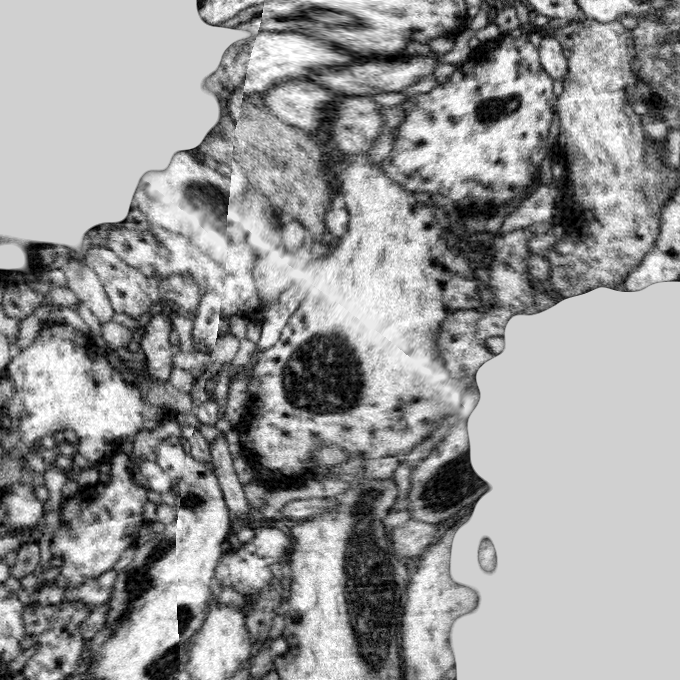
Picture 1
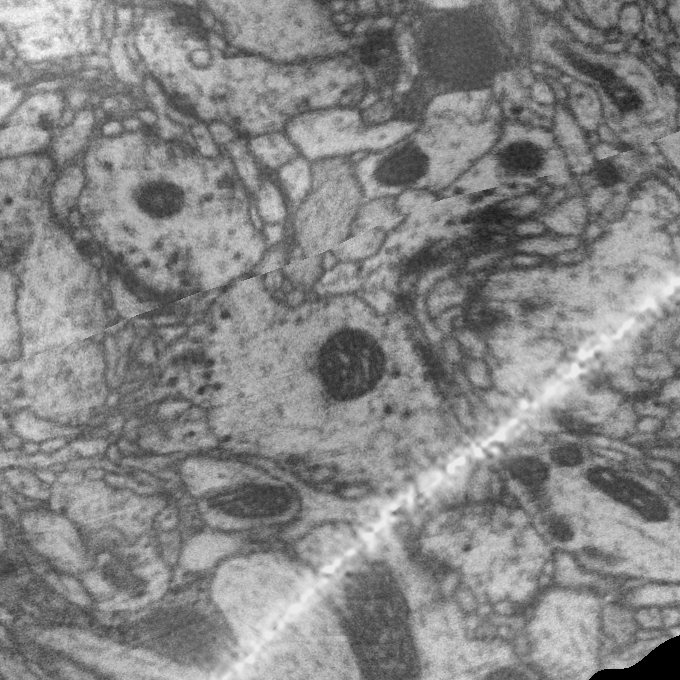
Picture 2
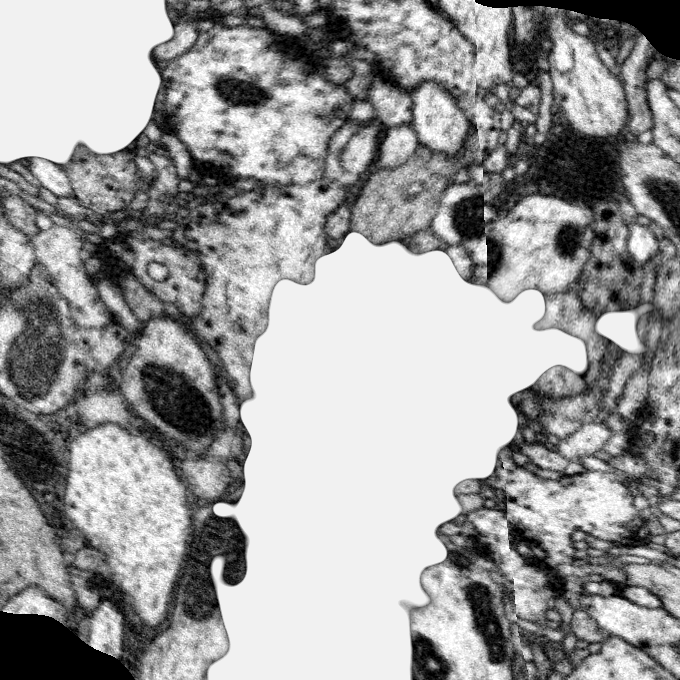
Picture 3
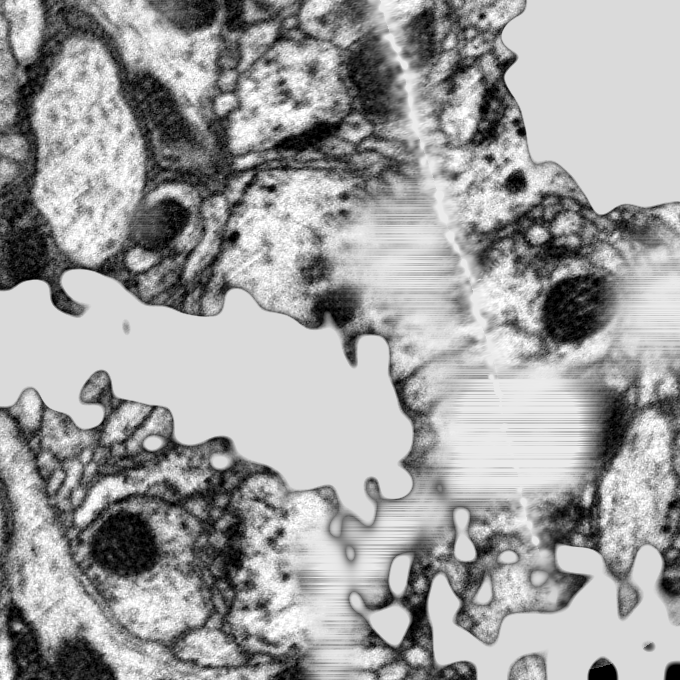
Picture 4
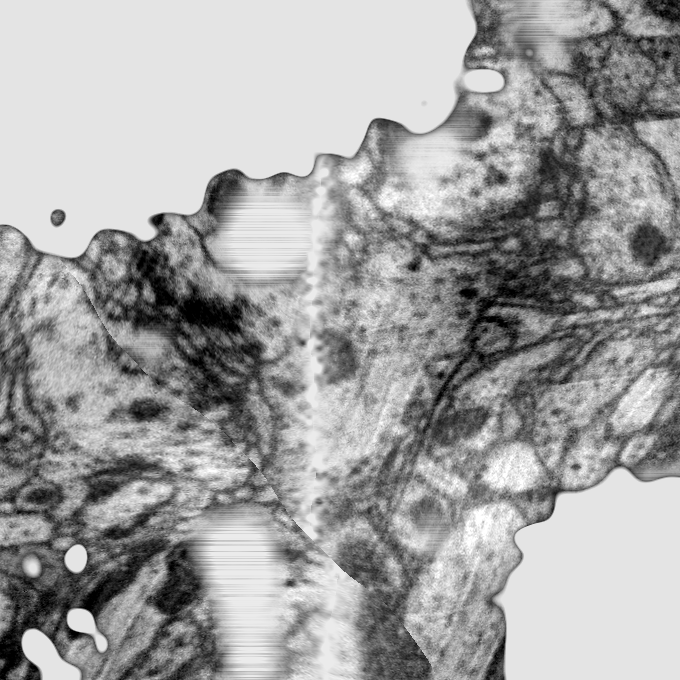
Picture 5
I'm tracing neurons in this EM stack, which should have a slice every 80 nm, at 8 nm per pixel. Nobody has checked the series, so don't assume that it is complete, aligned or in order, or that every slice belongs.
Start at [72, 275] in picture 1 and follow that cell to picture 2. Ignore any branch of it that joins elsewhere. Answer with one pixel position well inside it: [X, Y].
[568, 218]

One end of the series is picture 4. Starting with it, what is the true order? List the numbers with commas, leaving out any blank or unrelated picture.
4, 5, 2, 3, 1

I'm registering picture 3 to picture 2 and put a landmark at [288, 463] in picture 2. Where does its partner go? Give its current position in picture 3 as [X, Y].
[229, 386]

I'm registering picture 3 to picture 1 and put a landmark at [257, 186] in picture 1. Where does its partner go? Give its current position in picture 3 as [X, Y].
[426, 222]

